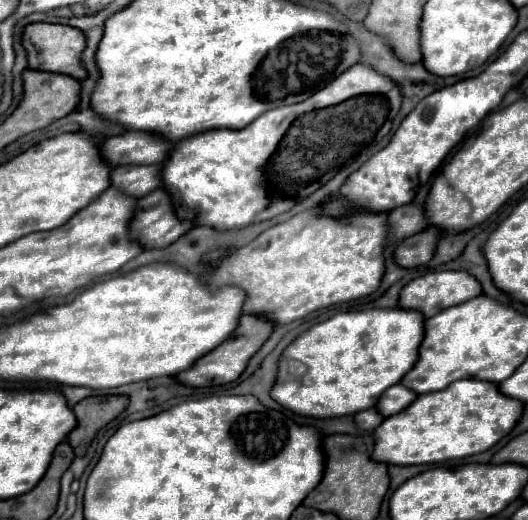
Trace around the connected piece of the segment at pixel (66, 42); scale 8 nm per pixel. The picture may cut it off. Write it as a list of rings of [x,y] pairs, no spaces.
[[[32,23],[24,29],[22,43],[28,51],[28,67],[38,71],[52,71],[52,73],[64,73],[78,81],[86,79],[88,73],[82,65],[82,53],[86,49],[86,37],[76,27],[68,25],[56,25],[56,23]]]

